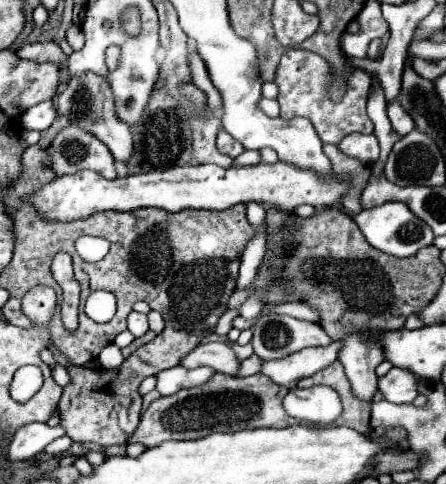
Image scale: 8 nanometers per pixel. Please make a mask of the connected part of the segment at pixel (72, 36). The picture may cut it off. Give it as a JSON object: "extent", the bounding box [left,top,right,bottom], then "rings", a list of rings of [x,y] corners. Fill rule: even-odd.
{"extent":[67,25,85,51],"rings":[[[71,25],[71,27],[67,29],[67,41],[69,41],[69,44],[75,51],[83,48],[85,40],[79,25]]]}

